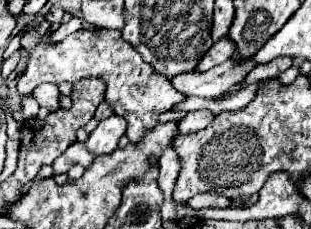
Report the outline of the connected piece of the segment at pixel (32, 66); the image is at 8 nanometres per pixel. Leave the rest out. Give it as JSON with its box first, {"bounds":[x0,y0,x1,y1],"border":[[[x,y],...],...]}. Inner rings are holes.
{"bounds":[17,21,185,143],"border":[[[43,21],[37,29],[25,33],[21,39],[21,47],[29,51],[27,71],[17,83],[21,95],[31,95],[33,89],[41,83],[59,85],[63,81],[77,83],[85,77],[101,77],[107,83],[107,103],[113,107],[115,115],[127,119],[127,137],[131,143],[141,143],[145,133],[159,125],[159,115],[185,99],[177,89],[171,87],[171,81],[165,75],[153,71],[153,67],[149,67],[149,63],[145,63],[141,55],[125,39],[121,39],[121,31],[101,29],[95,33],[93,29],[87,29],[71,33],[57,45],[49,45],[49,25],[51,23]]]}

